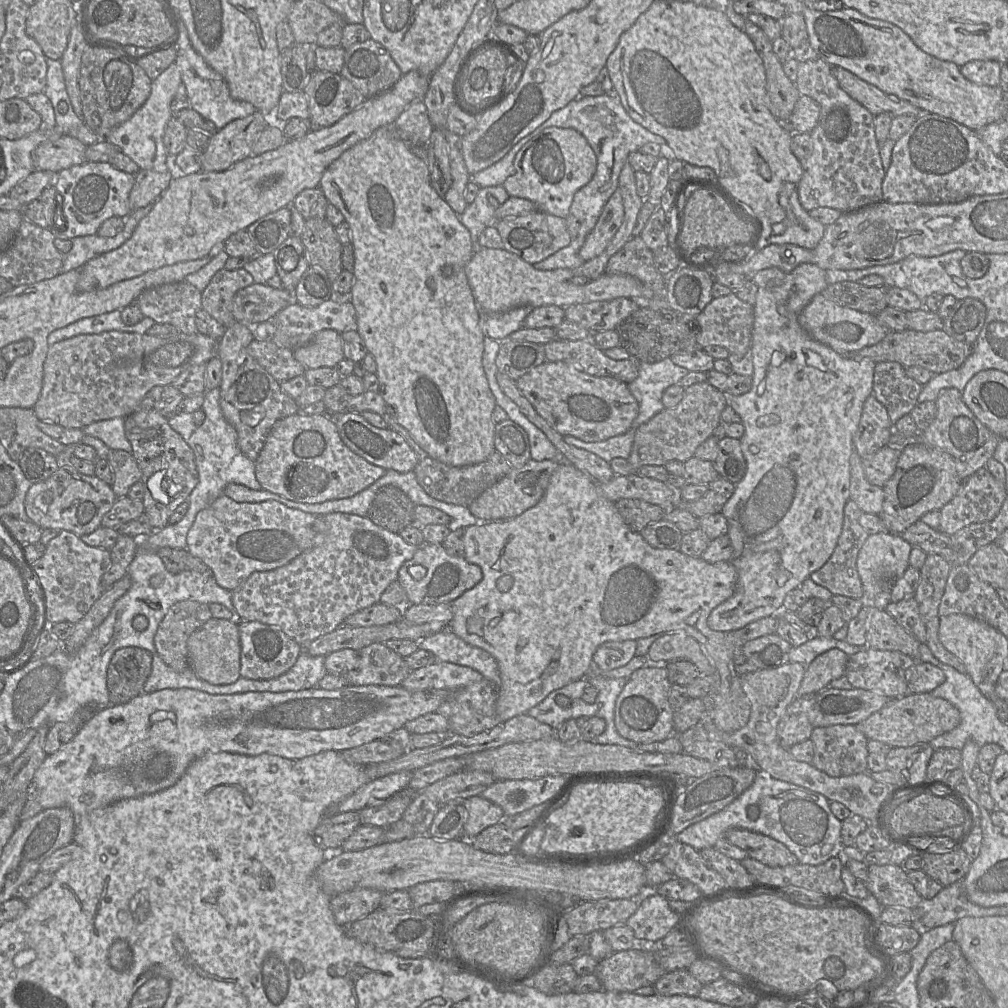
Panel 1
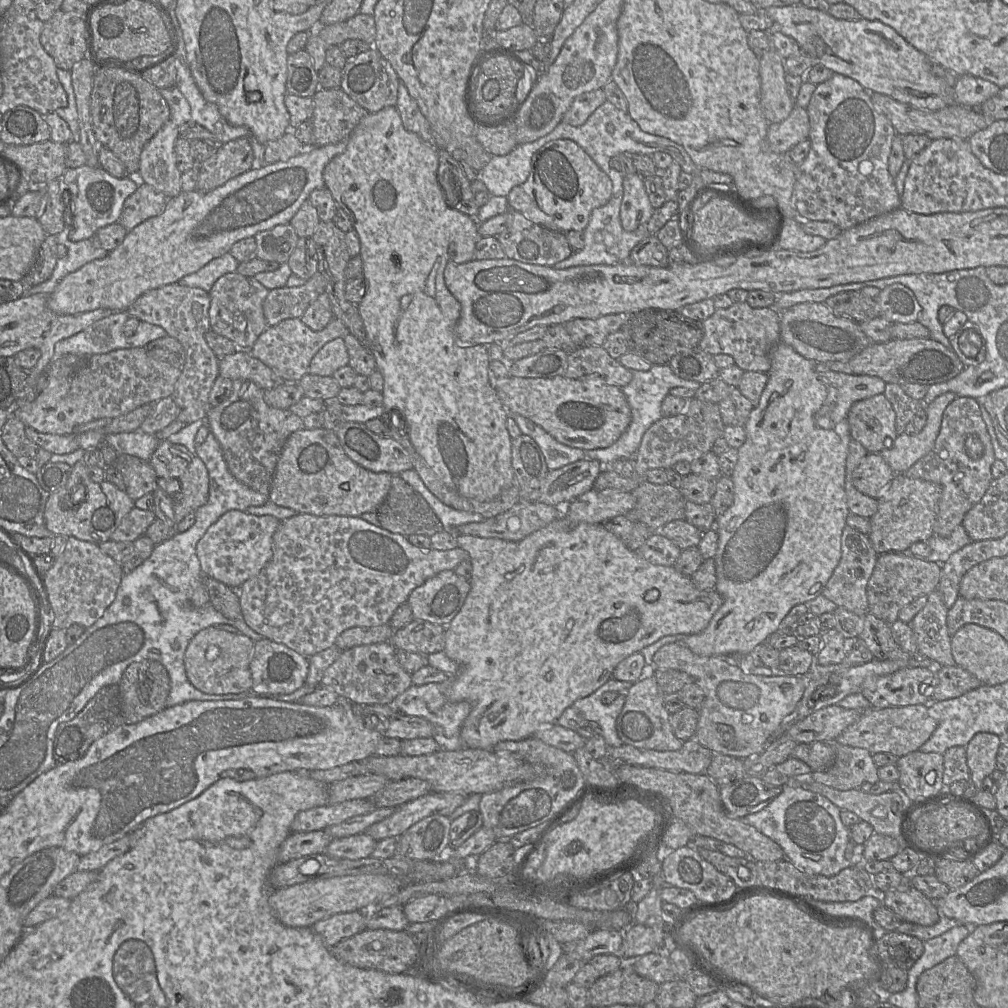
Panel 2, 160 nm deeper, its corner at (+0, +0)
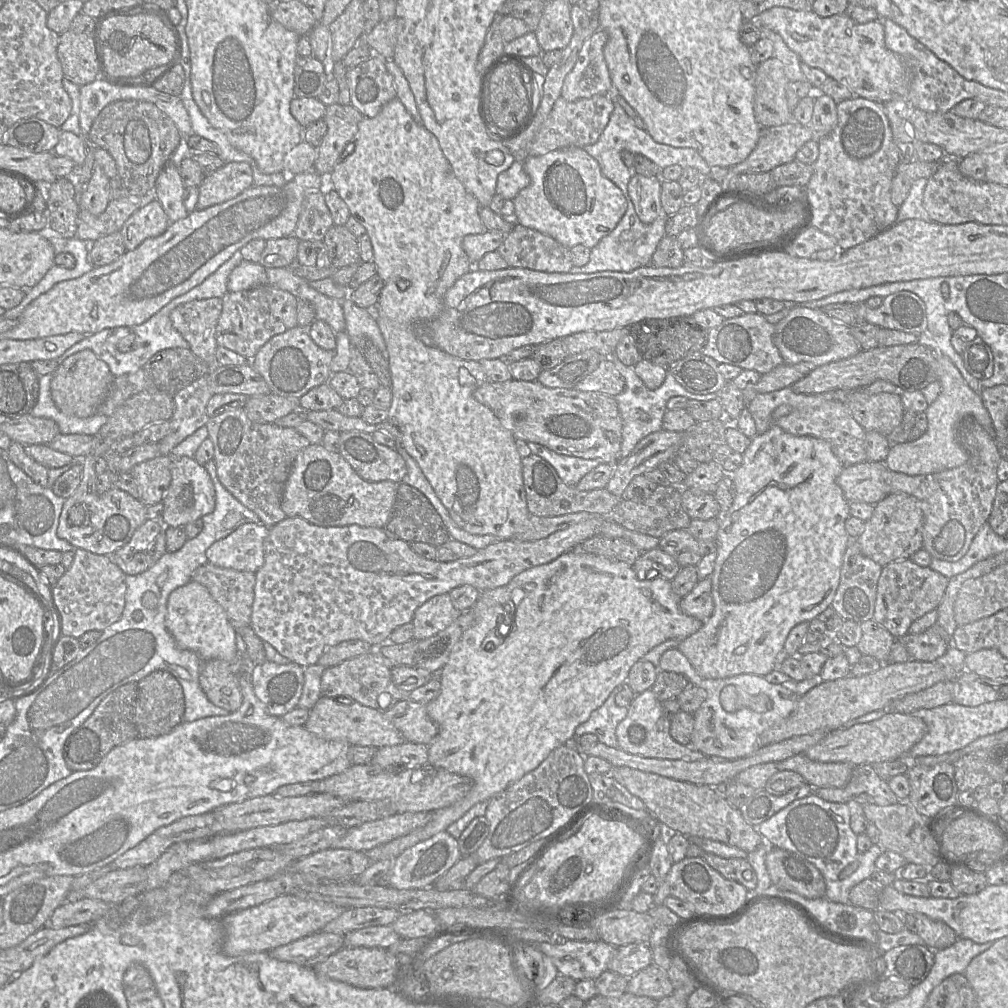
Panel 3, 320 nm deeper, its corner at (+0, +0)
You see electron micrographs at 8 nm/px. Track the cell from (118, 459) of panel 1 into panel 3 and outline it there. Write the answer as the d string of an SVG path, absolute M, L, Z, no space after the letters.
M171 455L155 457L134 466L130 475L140 490L140 501L146 506L162 502L171 483Z

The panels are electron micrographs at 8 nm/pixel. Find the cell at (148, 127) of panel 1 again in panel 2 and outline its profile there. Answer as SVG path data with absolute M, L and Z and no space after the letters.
M169 120L144 146L140 155L137 179L166 197L181 193L181 172L176 167L175 142L179 127Z

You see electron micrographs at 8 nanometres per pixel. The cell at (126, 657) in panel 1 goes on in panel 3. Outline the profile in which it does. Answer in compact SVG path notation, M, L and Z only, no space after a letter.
M168 671L151 672L137 682L138 696L135 703L134 722L139 736L154 738L170 733L184 722L185 697L179 681Z

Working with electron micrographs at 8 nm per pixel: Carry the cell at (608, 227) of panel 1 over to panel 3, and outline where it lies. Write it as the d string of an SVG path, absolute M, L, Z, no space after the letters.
M634 174L628 184L628 193L640 221L654 222L664 213L661 203L661 177L646 177Z

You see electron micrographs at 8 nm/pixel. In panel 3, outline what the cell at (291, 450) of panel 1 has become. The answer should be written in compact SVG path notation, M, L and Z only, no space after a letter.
M310 444L297 456L285 484L281 508L287 517L301 517L323 527L356 524L363 527L385 528L392 517L399 483L369 482L361 478L340 452L330 452L322 444Z

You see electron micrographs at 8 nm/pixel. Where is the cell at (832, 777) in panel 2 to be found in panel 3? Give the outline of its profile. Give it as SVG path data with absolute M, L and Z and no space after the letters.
M870 764L854 766L851 780L843 788L814 789L816 795L829 802L848 803L862 793L876 797L874 803L881 806L900 802L888 782L882 779Z

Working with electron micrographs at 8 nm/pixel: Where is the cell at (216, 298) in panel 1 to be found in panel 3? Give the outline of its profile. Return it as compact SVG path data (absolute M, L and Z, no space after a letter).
M261 285L250 290L227 292L222 297L222 310L216 327L217 346L232 350L251 361L259 349L272 337L298 326L298 298L291 292L275 288L271 285Z

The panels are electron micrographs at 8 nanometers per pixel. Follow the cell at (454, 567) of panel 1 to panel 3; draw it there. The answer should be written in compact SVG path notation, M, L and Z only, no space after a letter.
M449 593L433 596L414 612L413 638L420 641L436 635L454 622L461 613L452 604Z

